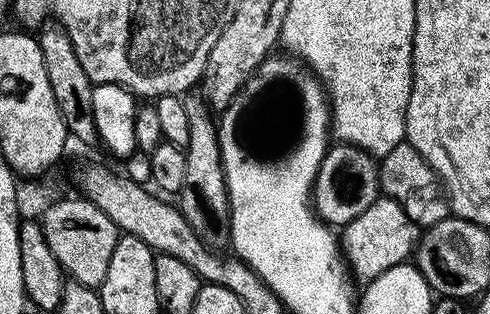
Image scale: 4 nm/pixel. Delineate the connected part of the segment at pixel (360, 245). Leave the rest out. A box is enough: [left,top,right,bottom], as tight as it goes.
[342,194,421,282]

